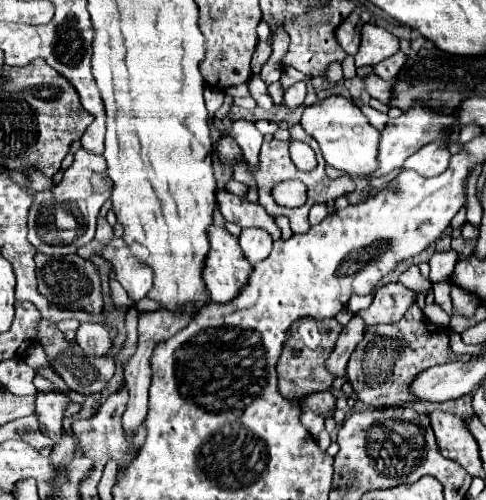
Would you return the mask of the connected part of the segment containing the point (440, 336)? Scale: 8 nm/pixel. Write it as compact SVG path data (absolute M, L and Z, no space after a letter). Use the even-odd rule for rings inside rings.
M414 303L402 321L390 323L390 325L374 325L366 327L364 339L358 343L358 349L354 349L346 375L354 387L354 393L360 401L368 405L400 405L410 399L408 385L416 377L416 373L450 361L470 359L470 355L456 355L450 349L450 337L448 331L440 325L434 325L426 319L418 303Z

